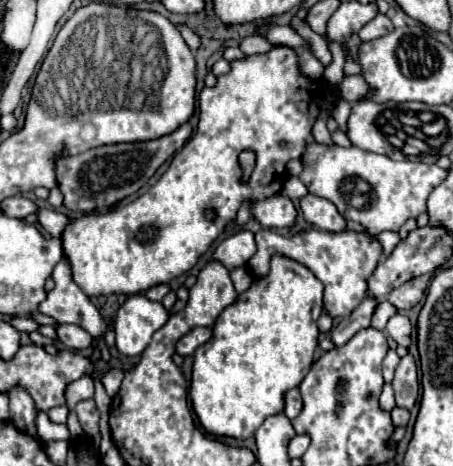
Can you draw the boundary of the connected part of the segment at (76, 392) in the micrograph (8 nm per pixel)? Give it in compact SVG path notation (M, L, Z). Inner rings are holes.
M80 377L80 381L74 381L72 385L68 385L68 393L66 393L68 407L76 407L78 401L82 399L92 399L94 397L94 381L92 377Z

